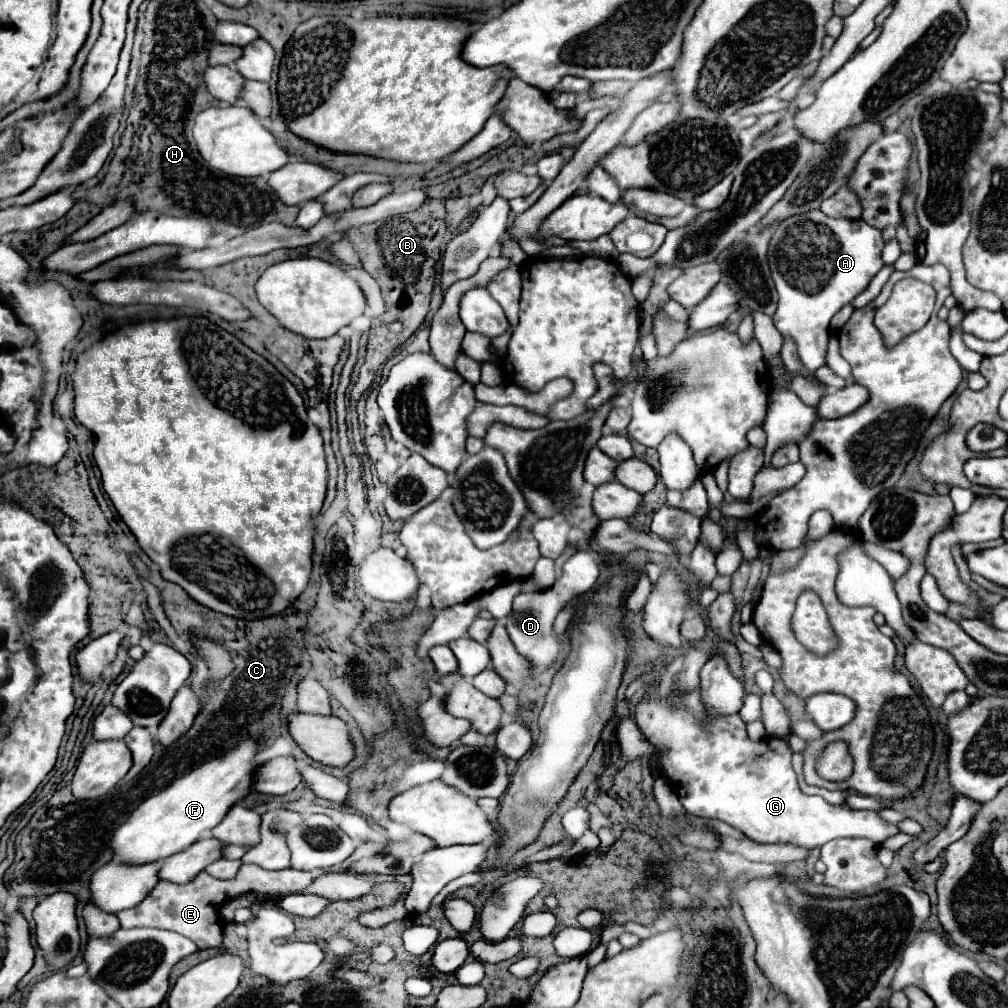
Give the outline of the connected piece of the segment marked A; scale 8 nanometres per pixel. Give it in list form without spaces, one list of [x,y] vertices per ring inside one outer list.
[[[813,209],[779,223],[769,243],[769,267],[779,293],[779,309],[773,321],[783,335],[793,335],[807,371],[825,365],[829,321],[881,271],[881,251],[881,231],[863,219],[833,219],[821,209]]]

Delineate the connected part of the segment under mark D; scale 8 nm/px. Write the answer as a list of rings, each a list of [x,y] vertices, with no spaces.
[[[519,593],[513,601],[513,611],[505,619],[505,629],[509,631],[509,637],[513,639],[513,645],[521,655],[529,657],[535,669],[545,669],[549,667],[557,653],[559,653],[559,639],[553,635],[553,621],[559,615],[561,607],[567,607],[567,603],[561,601],[559,595],[527,595]]]

